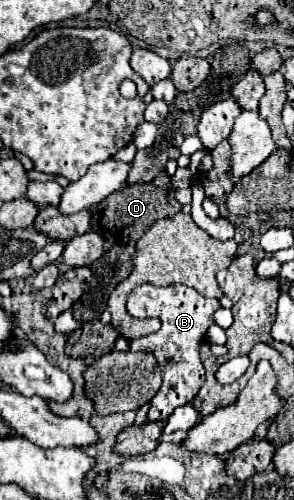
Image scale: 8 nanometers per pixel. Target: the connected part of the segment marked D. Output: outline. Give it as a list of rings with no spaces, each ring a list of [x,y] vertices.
[[[161,172],[153,182],[125,186],[119,192],[113,192],[99,204],[91,208],[91,228],[103,236],[107,244],[131,244],[137,242],[155,220],[171,218],[181,210],[181,204],[175,200],[175,188],[167,172]]]

